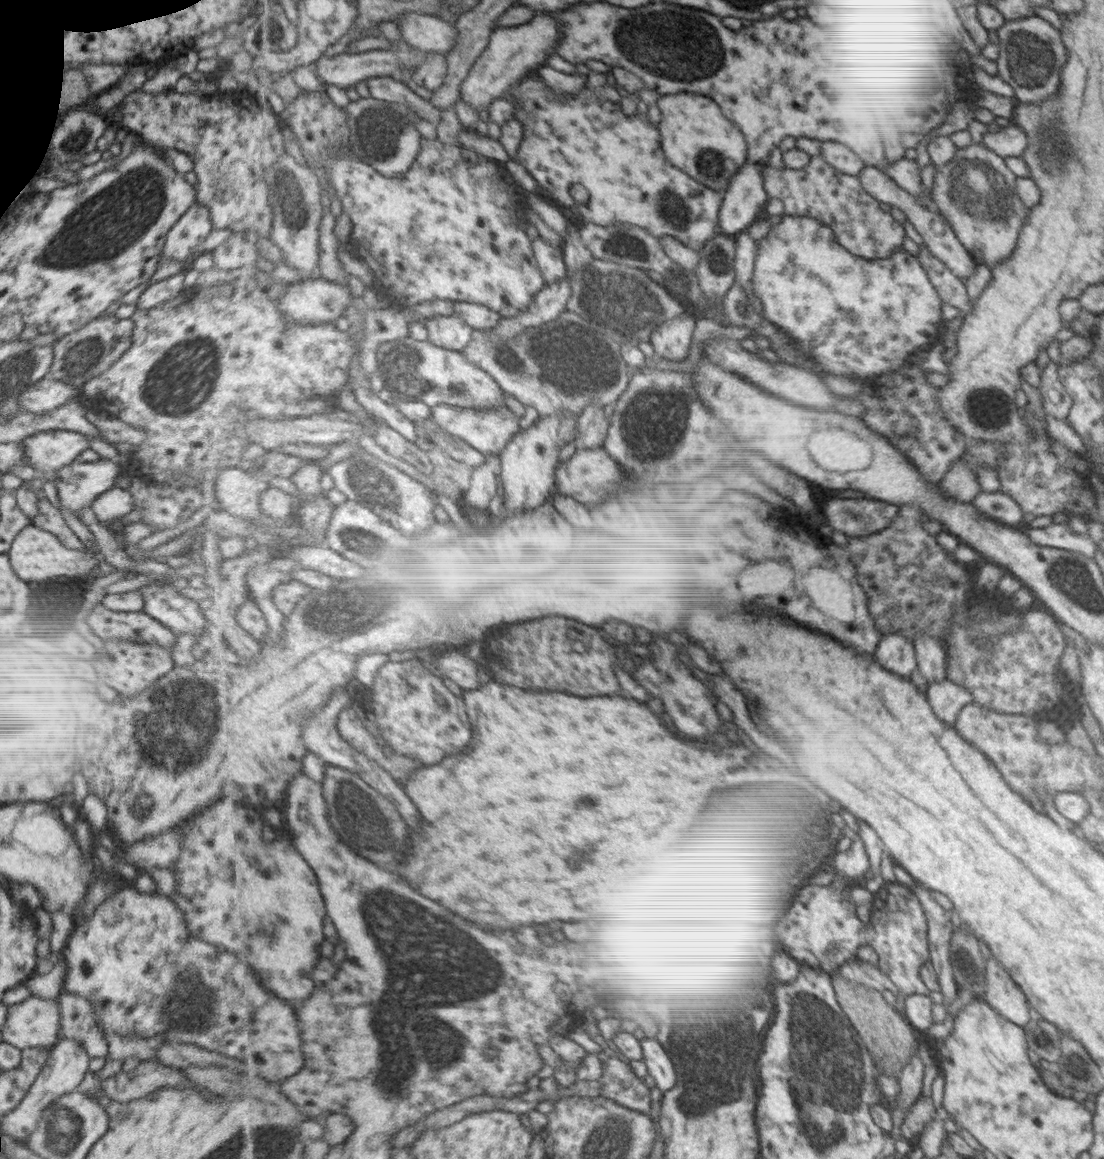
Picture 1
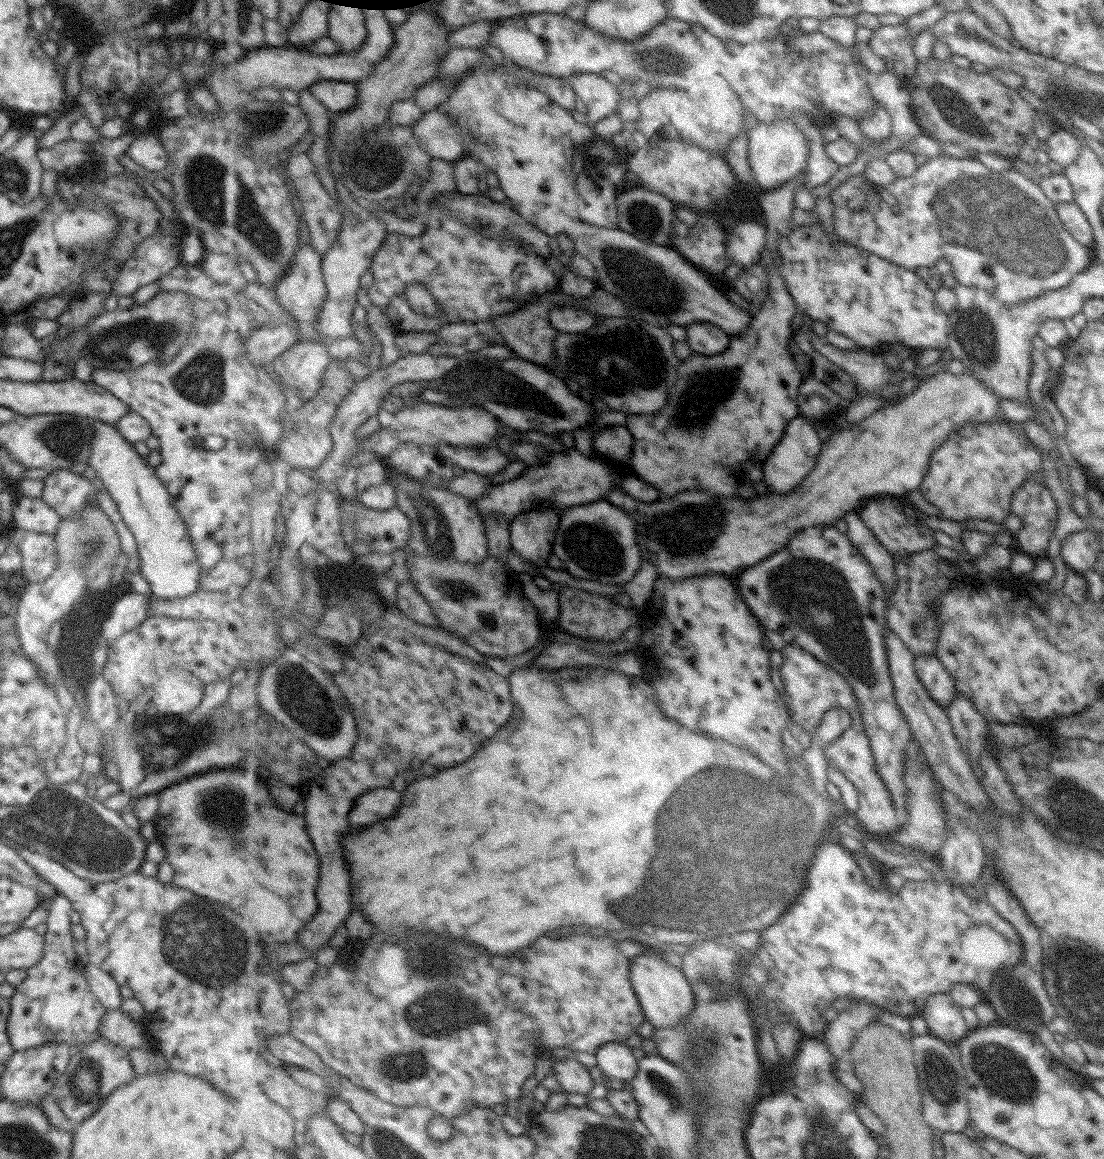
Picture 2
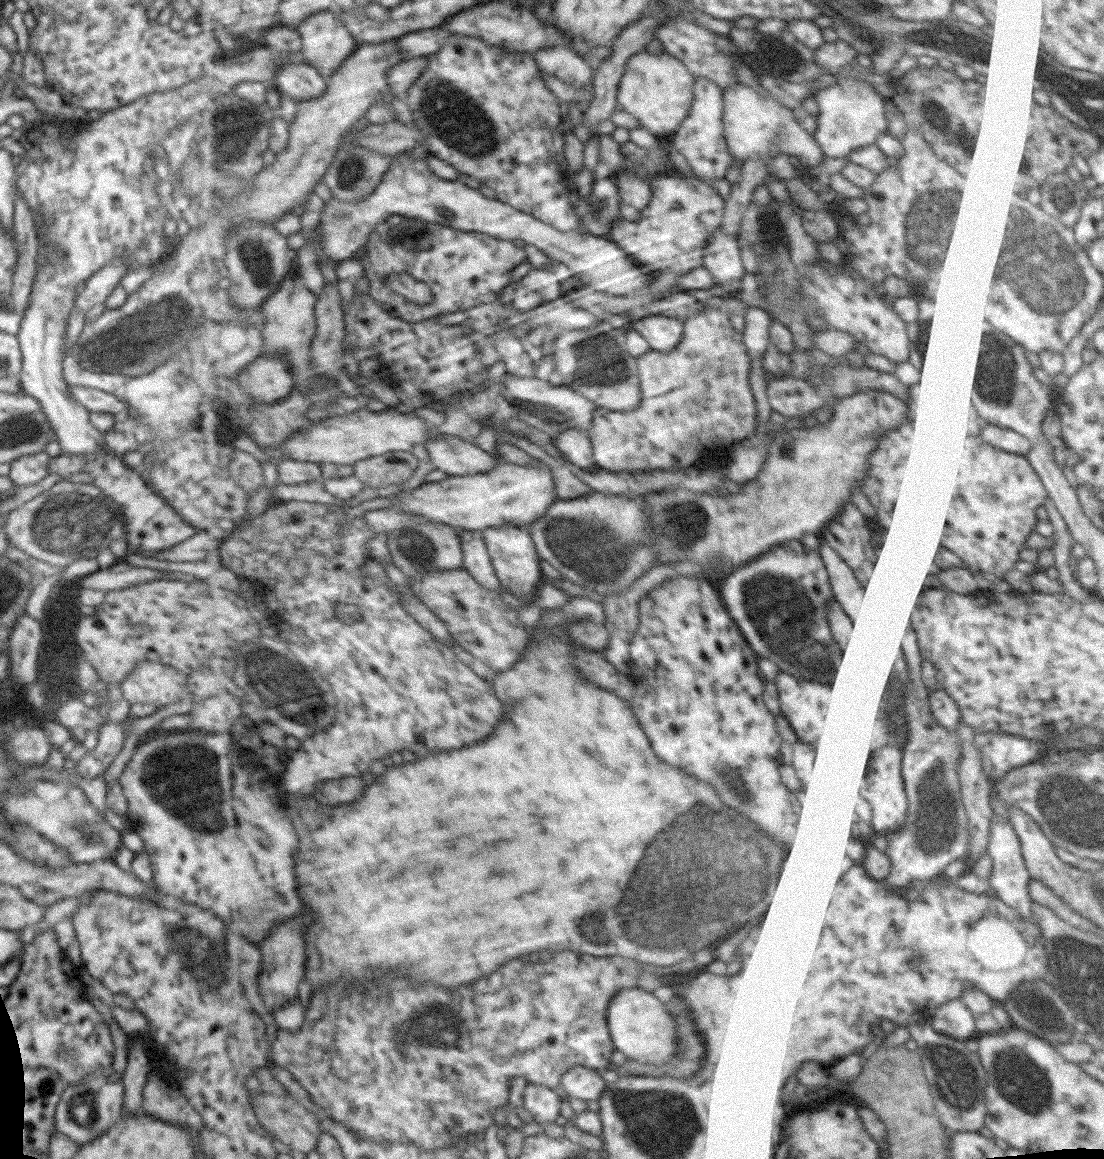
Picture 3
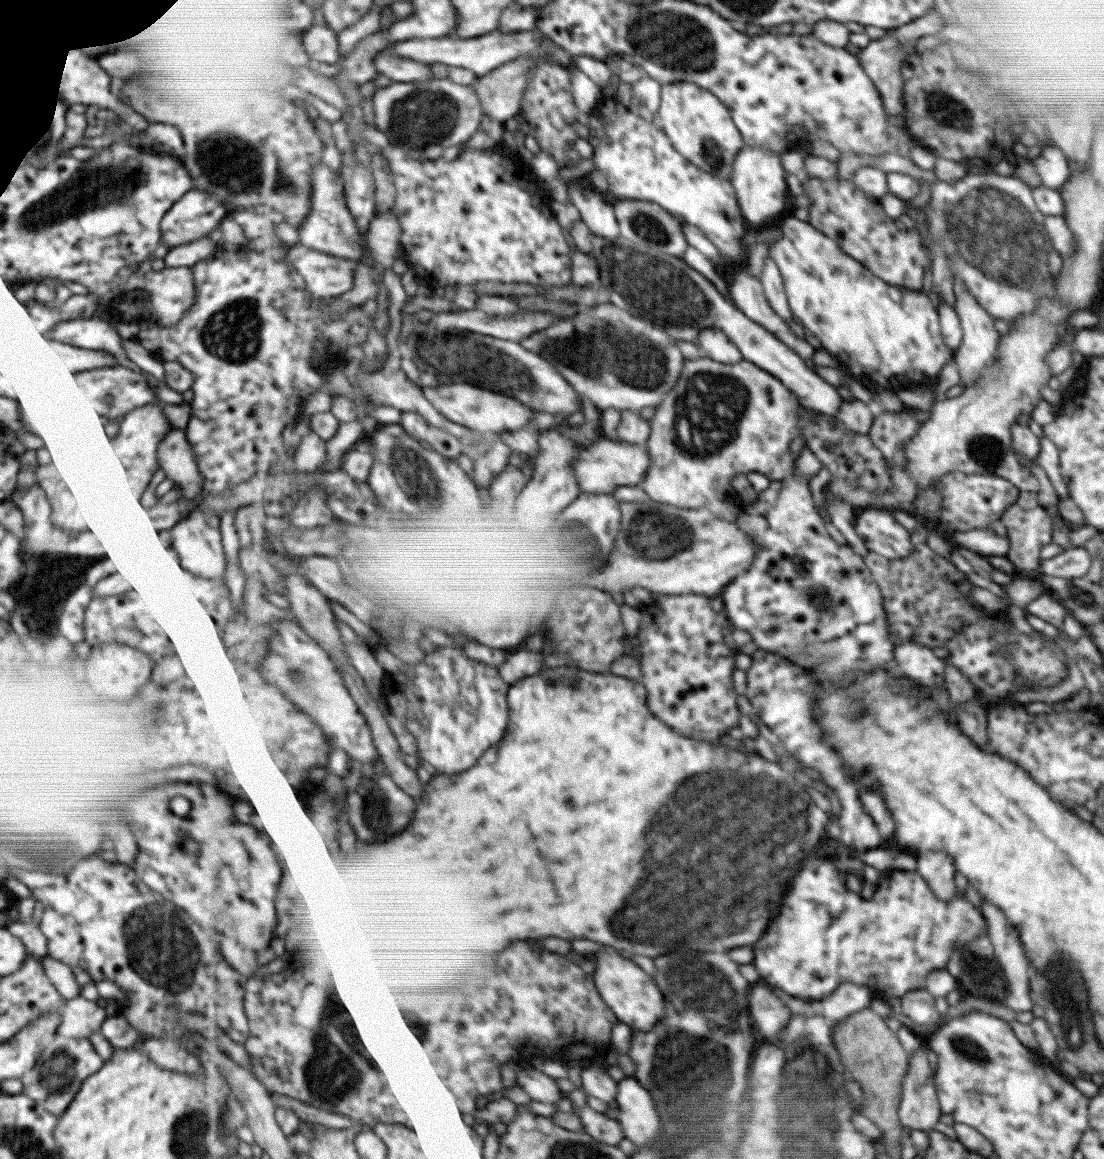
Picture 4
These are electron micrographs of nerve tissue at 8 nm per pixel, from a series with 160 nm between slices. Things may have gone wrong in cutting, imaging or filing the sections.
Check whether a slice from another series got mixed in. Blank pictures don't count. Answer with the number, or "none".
none

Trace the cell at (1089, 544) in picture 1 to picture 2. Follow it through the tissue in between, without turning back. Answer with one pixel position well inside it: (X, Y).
(1079, 551)

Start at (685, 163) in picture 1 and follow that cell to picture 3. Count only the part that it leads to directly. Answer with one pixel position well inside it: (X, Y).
(658, 88)

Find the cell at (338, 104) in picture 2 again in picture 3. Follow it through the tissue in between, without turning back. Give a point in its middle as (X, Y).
(303, 82)

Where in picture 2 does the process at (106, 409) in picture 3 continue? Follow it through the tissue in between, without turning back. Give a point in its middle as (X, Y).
(91, 402)

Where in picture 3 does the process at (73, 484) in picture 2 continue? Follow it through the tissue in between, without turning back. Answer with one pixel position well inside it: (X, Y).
(29, 469)

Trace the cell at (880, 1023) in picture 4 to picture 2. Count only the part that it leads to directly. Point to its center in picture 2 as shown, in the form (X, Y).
(889, 1080)

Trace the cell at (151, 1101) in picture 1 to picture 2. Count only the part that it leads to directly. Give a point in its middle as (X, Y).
(151, 1140)

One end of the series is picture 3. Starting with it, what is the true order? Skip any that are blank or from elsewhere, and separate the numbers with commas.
3, 2, 4, 1

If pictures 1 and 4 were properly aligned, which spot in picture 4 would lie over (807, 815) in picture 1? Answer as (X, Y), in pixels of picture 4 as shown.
(800, 804)

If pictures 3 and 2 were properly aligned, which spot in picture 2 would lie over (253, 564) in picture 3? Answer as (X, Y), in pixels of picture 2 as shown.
(290, 572)

